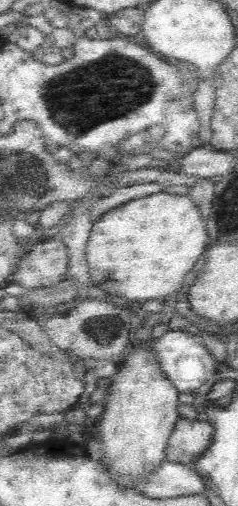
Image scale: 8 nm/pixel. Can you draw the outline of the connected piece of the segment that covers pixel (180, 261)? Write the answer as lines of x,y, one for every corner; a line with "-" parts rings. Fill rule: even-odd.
166,192
147,195
110,209
93,223
87,242
86,256
92,284
106,292
109,298
124,298
136,305
154,299
160,301
166,295
174,295
183,287
186,273
196,265
211,243
207,235
207,223
188,196

